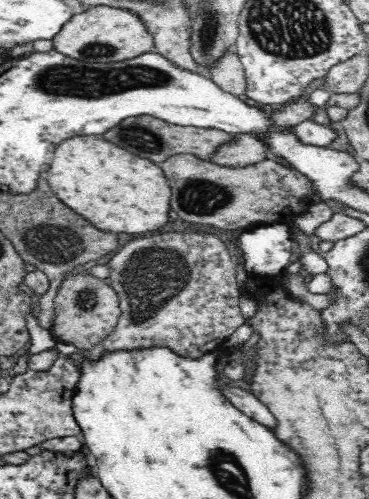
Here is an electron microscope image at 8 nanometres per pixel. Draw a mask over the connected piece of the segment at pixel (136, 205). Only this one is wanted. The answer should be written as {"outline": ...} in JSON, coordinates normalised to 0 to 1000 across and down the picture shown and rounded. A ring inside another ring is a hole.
{"outline":[[[198,273],[149,297],[144,329],[111,349],[165,409],[209,425],[268,465],[398,473],[458,449],[463,373],[420,325],[301,289],[279,273]]]}

